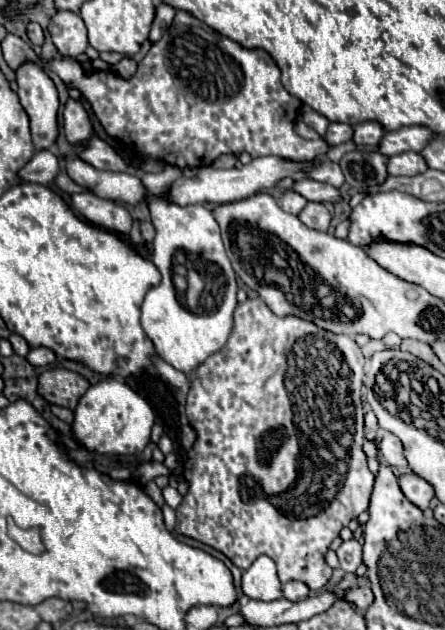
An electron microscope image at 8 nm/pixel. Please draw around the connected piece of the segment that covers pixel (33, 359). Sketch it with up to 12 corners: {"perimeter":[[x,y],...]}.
{"perimeter":[[46,347],[30,349],[26,361],[44,367],[56,361],[56,355]]}

